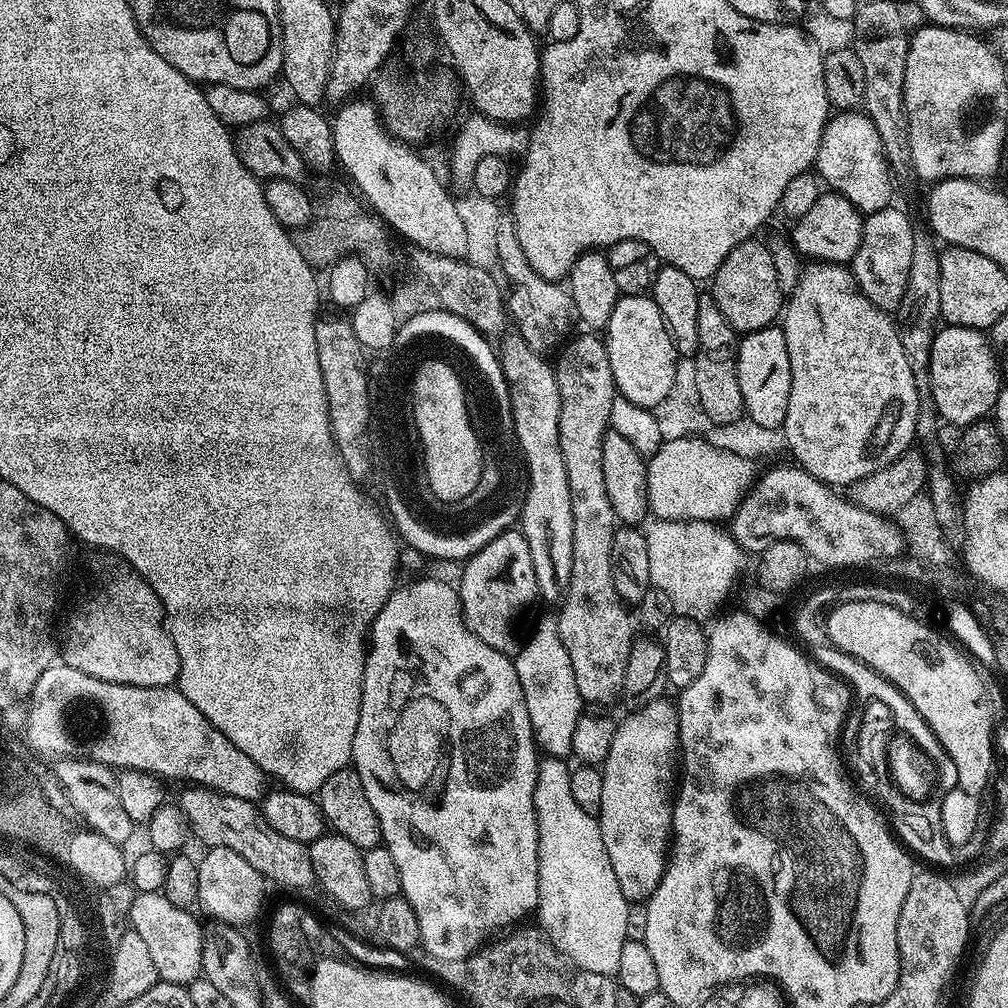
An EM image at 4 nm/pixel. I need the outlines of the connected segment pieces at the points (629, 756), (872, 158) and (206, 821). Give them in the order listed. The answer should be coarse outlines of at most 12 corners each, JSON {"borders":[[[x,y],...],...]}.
{"borders":[[[652,698],[616,725],[599,822],[647,901],[672,835],[680,727]],[[863,111],[824,128],[814,168],[862,214],[893,203],[882,140]],[[188,786],[191,835],[280,888],[316,884],[307,847],[253,801]]]}

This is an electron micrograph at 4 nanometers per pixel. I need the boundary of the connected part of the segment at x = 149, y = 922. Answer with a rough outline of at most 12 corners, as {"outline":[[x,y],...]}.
{"outline":[[158,892],[127,905],[157,977],[187,986],[202,972],[201,921]]}

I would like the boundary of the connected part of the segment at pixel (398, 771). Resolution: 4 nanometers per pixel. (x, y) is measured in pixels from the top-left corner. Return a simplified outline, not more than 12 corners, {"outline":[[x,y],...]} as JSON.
{"outline":[[444,580],[373,620],[351,767],[423,951],[537,911],[513,657]]}

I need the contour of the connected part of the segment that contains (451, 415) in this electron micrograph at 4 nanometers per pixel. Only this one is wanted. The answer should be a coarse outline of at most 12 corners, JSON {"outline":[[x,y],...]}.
{"outline":[[447,359],[411,377],[425,478],[442,503],[465,498],[484,450],[465,381]]}

